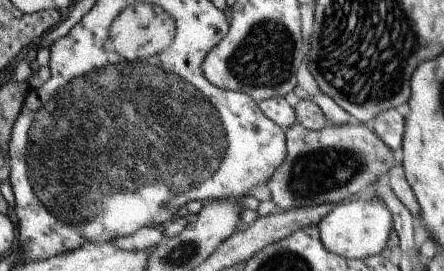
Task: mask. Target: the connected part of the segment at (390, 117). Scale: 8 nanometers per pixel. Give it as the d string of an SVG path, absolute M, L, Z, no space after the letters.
M390 108L376 116L371 128L395 151L396 163L403 161L403 135L406 117L396 108Z

